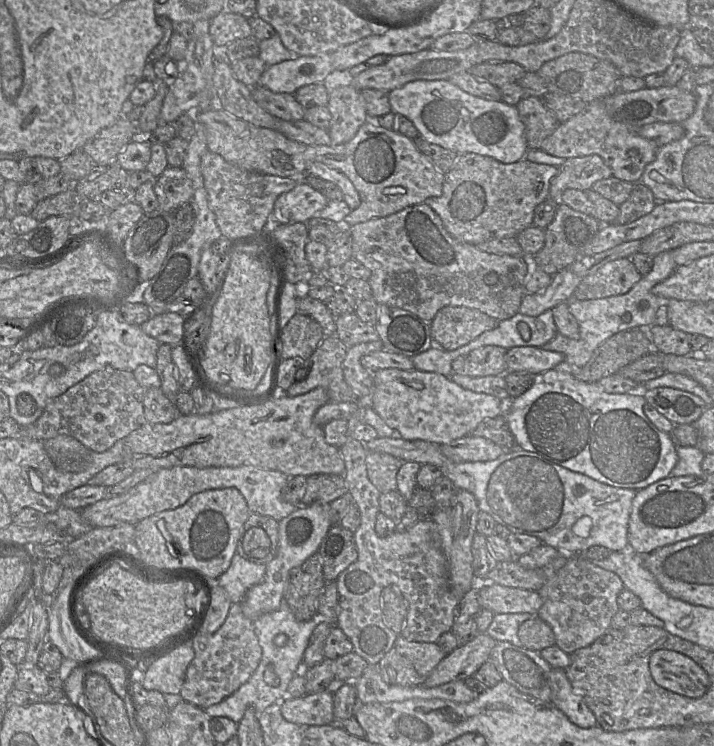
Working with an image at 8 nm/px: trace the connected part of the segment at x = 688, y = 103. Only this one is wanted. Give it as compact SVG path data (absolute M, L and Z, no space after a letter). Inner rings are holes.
M664 85L659 88L647 88L631 92L617 91L604 98L607 114L616 122L624 124L630 130L638 131L643 126L654 122L683 123L690 117L696 107L693 92L675 86Z

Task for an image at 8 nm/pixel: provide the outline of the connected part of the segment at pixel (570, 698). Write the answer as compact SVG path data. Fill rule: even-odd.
M552 668L550 674L551 702L562 711L568 719L580 728L597 726L597 721L584 701L567 678L565 669Z

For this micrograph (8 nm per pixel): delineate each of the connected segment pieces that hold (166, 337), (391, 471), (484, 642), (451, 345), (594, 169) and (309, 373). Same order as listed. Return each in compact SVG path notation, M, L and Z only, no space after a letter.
M165 312L154 315L143 323L140 328L148 336L156 339L161 344L177 346L184 344L186 317L177 313Z
M369 452L365 459L370 482L380 494L397 490L397 474L404 462L384 452Z
M479 633L470 642L447 654L428 675L423 686L434 688L472 676L489 659L496 643L487 633Z
M444 307L431 322L434 346L453 351L477 339L486 331L495 329L499 320L469 307Z
M599 155L566 159L551 181L549 197L559 200L567 189L588 191L597 181L612 175L611 168Z
M336 335L325 337L311 357L305 360L302 378L282 394L295 397L322 387L328 392L328 402L356 403L356 396L343 376L342 363L346 354L347 347Z

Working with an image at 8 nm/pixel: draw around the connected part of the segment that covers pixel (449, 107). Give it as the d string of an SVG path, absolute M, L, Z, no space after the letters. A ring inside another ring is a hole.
M416 80L389 92L391 111L408 118L426 141L455 153L475 153L511 164L525 158L525 127L516 106L473 96L448 80Z

